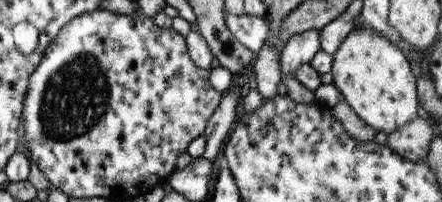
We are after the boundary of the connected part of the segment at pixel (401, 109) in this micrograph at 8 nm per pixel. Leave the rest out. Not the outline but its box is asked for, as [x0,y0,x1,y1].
[334,26,418,133]

